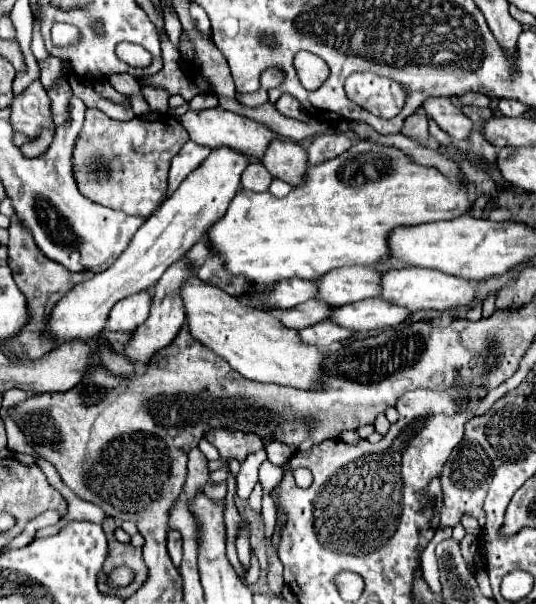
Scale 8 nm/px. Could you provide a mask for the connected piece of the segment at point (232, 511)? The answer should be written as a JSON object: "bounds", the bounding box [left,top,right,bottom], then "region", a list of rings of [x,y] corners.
{"bounds":[225,492,247,576],"region":[[[233,492],[233,500],[225,500],[225,528],[227,528],[227,558],[229,558],[231,566],[235,568],[235,572],[237,572],[239,576],[245,576],[247,568],[243,568],[243,564],[239,562],[239,558],[237,558],[237,552],[235,552],[235,536],[237,536],[239,524],[241,524],[241,516],[239,516],[239,512],[237,512],[237,506],[235,506],[235,492]]]}

